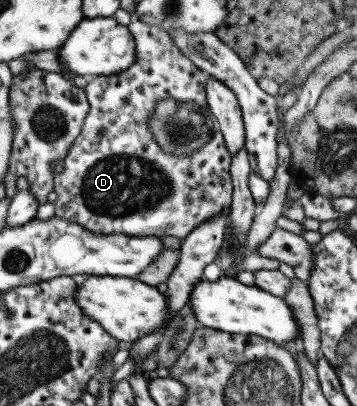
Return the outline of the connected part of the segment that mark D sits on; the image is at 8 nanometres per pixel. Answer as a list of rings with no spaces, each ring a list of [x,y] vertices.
[[[136,18],[131,20],[127,26],[129,33],[135,39],[135,64],[125,72],[118,73],[117,75],[105,76],[99,75],[89,78],[87,86],[84,91],[86,92],[86,99],[90,105],[90,110],[86,115],[81,133],[76,137],[76,140],[71,144],[67,156],[63,161],[63,171],[54,176],[54,191],[57,194],[57,200],[54,202],[55,215],[67,221],[73,221],[79,225],[83,225],[87,231],[92,231],[97,235],[111,235],[112,233],[123,233],[129,236],[147,237],[155,236],[161,237],[179,237],[185,239],[198,225],[206,223],[208,219],[212,219],[216,215],[226,211],[230,212],[230,205],[232,202],[232,177],[230,176],[231,169],[231,153],[227,149],[224,137],[219,128],[213,124],[213,132],[209,141],[202,145],[200,149],[191,151],[187,156],[169,156],[163,153],[163,150],[157,145],[152,133],[150,132],[148,121],[154,112],[155,106],[163,99],[175,99],[181,103],[195,103],[202,107],[202,111],[207,108],[207,96],[205,96],[205,87],[209,81],[209,74],[198,69],[173,43],[172,37],[167,32],[161,30],[159,26],[145,24],[138,21]]]

